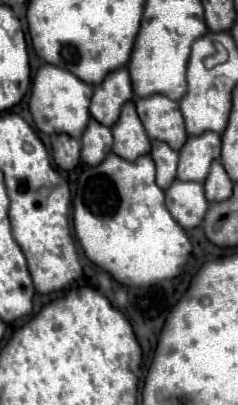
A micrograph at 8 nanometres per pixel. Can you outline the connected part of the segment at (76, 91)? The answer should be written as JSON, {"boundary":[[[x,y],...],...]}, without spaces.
{"boundary":[[[42,64],[32,82],[32,94],[28,108],[32,112],[34,124],[44,134],[70,134],[72,138],[80,138],[88,120],[90,120],[90,100],[92,100],[92,86],[62,70],[58,66]]]}

